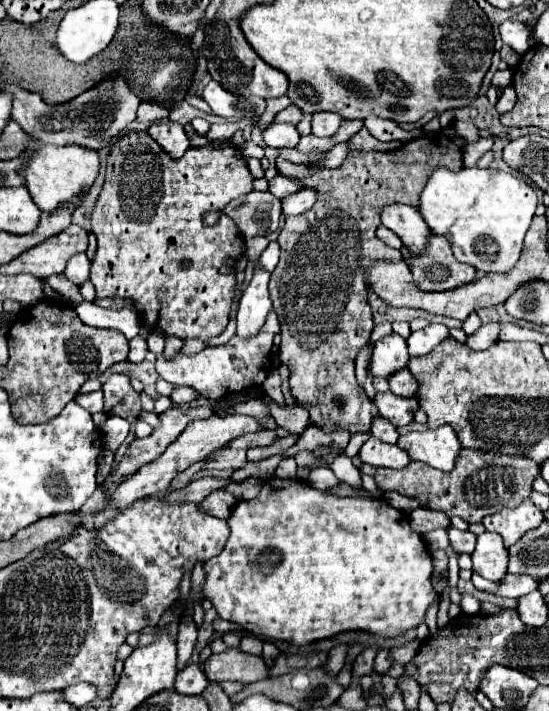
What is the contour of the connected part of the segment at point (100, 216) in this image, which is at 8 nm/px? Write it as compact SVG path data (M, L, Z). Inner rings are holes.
M129 131L129 133L125 133L125 135L119 135L119 137L117 137L117 141L115 141L115 145L111 147L109 157L107 157L107 173L105 173L105 183L103 183L103 189L101 189L101 193L99 193L99 199L97 199L95 207L93 207L93 213L91 213L91 231L93 231L93 233L95 233L95 237L97 237L97 253L95 253L95 257L93 257L93 261L91 261L91 283L95 285L95 293L97 293L97 295L95 295L95 299L105 299L105 297L131 297L131 299L135 301L135 309L137 309L137 311L139 311L139 315L141 315L141 321L143 321L143 323L153 325L157 331L161 331L161 333L165 333L165 335L179 335L179 337L183 337L183 339L201 339L201 341L207 341L207 339L213 339L213 337L217 337L217 335L221 335L221 333L225 331L225 327L227 327L227 321L229 321L229 305L231 305L231 299L233 299L233 289L235 289L235 283L237 283L235 273L233 273L233 271L221 271L221 267L231 267L231 265L233 265L233 263L241 257L241 253L243 253L243 237L239 235L239 231L237 231L237 227L235 227L233 219L231 219L229 215L225 215L225 213L223 213L223 209L225 209L225 205L227 205L229 201L233 201L235 197L241 197L241 195L251 193L251 191L253 191L251 183L253 183L253 175L251 175L251 173L249 173L249 169L247 169L245 157L241 155L241 151L239 151L235 145L227 145L227 141L211 141L211 143L209 143L209 145L205 145L205 147L189 147L189 151L185 151L185 155L183 155L181 159L173 159L173 157L167 157L167 153L163 153L163 149L159 149L159 145L155 143L155 139L151 139L147 131ZM209 209L217 209L217 211L221 211L221 213L223 213L223 215L219 217L219 221L217 221L213 227L205 227L205 225L201 223L201 215L203 215L205 211L209 211ZM183 259L189 259L189 261L191 261L191 265L189 265L187 269L183 269L183 267L181 267L181 261L183 261Z

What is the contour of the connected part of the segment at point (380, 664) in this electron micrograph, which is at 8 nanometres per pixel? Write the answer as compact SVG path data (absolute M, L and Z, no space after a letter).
M381 649L381 651L377 653L377 657L375 657L375 671L383 673L383 671L387 671L387 669L391 667L391 663L393 663L391 651L389 651L389 649Z

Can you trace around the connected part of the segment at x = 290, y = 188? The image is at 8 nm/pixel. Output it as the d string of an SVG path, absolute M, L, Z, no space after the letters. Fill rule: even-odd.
M277 175L275 179L269 181L269 191L271 191L275 197L279 197L279 199L295 193L297 189L301 189L301 185L299 185L297 181L291 181L291 179L285 177L285 175Z

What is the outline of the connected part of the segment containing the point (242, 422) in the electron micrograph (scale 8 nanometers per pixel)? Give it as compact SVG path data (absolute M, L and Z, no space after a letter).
M213 415L209 419L203 421L193 421L169 447L167 451L157 459L151 461L147 465L143 465L143 469L139 469L139 473L135 473L133 477L125 479L115 493L111 493L111 497L107 499L109 505L107 507L121 507L121 505L129 505L141 497L149 497L149 495L157 495L159 491L167 489L169 481L173 481L173 477L177 473L183 473L187 467L191 467L195 461L205 459L209 453L213 453L219 447L225 447L231 439L245 435L245 433L255 433L259 429L265 429L261 421L257 421L255 417L249 415L229 415L229 417L219 417Z

